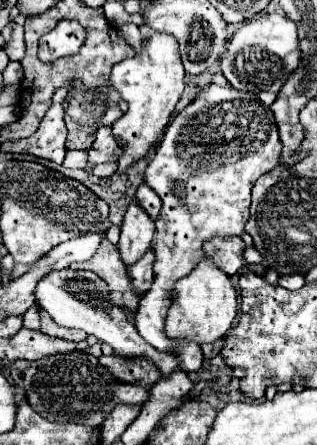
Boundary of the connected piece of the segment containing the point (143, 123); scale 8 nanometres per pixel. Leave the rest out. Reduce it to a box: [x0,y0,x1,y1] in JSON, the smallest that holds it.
[110,29,184,173]

